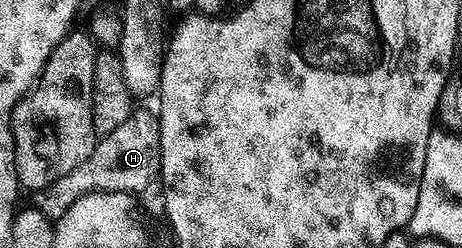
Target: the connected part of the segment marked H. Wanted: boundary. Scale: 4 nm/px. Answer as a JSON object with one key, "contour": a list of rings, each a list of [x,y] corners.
{"contour":[[[133,109],[132,114],[123,124],[118,124],[114,132],[103,135],[97,141],[94,152],[74,168],[74,172],[66,172],[54,184],[35,195],[34,205],[47,218],[61,218],[82,196],[90,192],[122,192],[139,195],[160,173],[160,119],[148,110]]]}

